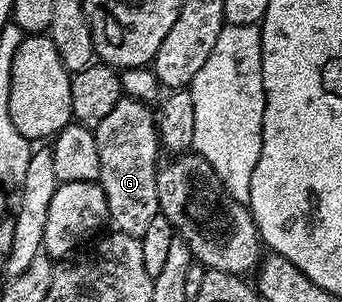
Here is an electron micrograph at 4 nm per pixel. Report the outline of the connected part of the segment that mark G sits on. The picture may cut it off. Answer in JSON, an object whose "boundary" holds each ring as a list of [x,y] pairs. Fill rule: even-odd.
{"boundary":[[[123,96],[93,131],[99,149],[99,183],[107,196],[110,221],[114,222],[118,233],[141,238],[159,212],[157,154],[161,152],[161,145],[154,113],[137,98]]]}

